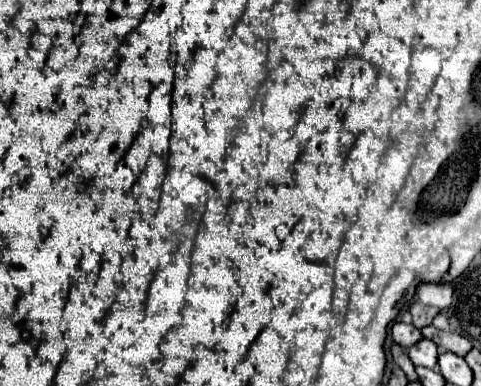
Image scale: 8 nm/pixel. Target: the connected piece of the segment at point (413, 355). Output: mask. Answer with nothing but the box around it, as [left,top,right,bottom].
[407,339,437,369]

